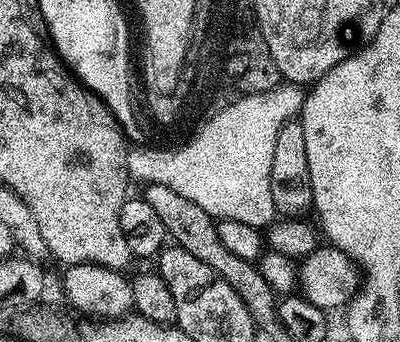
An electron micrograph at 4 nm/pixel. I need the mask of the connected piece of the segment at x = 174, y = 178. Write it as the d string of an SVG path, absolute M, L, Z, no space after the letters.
M254 130L254 140L240 140L236 144L222 144L220 148L198 144L198 146L191 145L175 153L160 153L159 151L127 153L126 165L135 181L142 180L143 185L169 186L172 190L176 190L176 194L184 194L184 198L189 198L192 202L196 202L196 206L208 210L208 214L214 217L215 221L245 222L248 226L265 230L276 219L272 177L277 137L276 130Z

